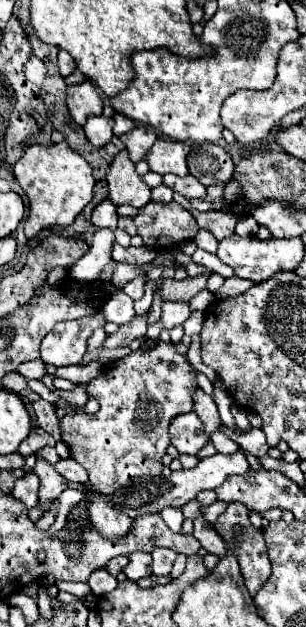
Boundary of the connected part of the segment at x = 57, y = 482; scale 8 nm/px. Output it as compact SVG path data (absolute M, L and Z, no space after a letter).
M37 456L37 466L33 468L33 472L39 476L41 480L41 488L39 488L39 502L43 504L45 510L49 510L51 500L59 498L59 494L67 488L67 482L61 474L57 474L57 470L41 456Z

